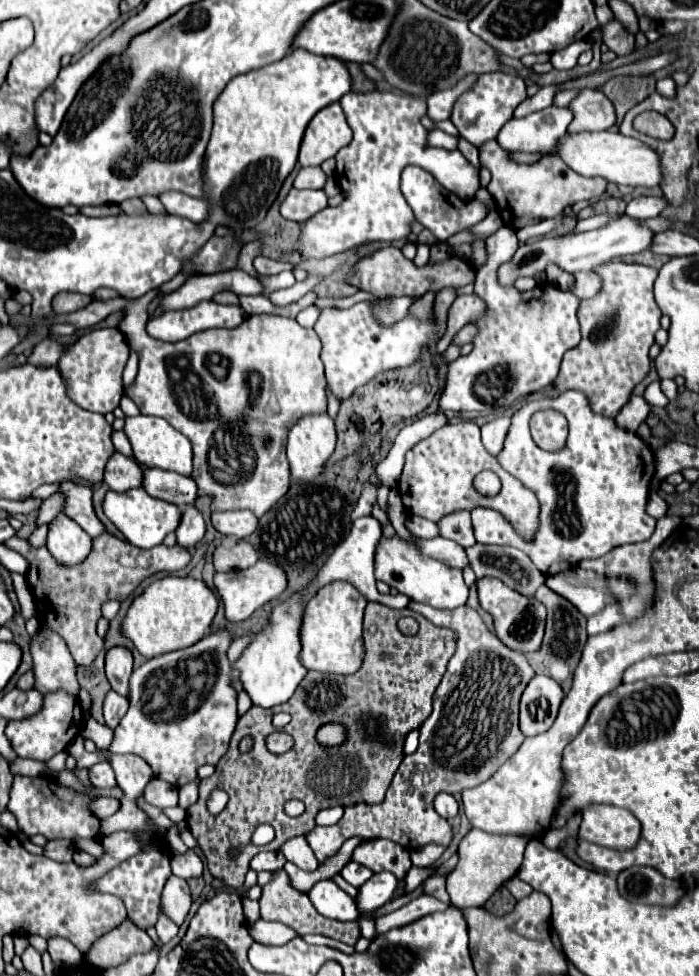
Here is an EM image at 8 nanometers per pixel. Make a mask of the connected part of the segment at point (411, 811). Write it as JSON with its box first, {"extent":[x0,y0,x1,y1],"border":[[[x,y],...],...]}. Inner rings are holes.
{"extent":[305,601,535,865],"border":[[[411,601],[411,609],[421,613],[433,625],[449,627],[451,631],[455,631],[457,649],[455,649],[453,657],[449,659],[447,671],[445,671],[445,675],[443,675],[443,679],[441,679],[441,683],[435,691],[433,713],[425,719],[425,723],[419,729],[421,731],[419,747],[417,747],[415,753],[405,755],[403,763],[399,765],[399,769],[397,769],[397,773],[395,773],[395,777],[389,785],[385,801],[379,803],[379,805],[357,803],[355,807],[347,807],[345,815],[341,817],[341,821],[337,825],[315,827],[315,831],[309,831],[305,835],[311,849],[317,853],[319,865],[323,865],[327,859],[337,855],[341,845],[351,837],[359,837],[363,841],[377,839],[377,837],[391,839],[399,845],[405,845],[405,849],[419,849],[419,847],[431,845],[431,843],[447,847],[451,843],[453,833],[451,833],[451,825],[443,817],[439,817],[437,811],[433,809],[435,795],[441,793],[441,791],[463,791],[467,787],[481,785],[519,749],[519,745],[525,739],[521,729],[519,729],[519,699],[521,699],[521,693],[525,691],[527,683],[535,675],[535,671],[527,663],[525,655],[503,645],[485,627],[479,613],[471,607],[467,607],[467,605],[451,609],[451,611],[441,611],[441,609],[433,609],[433,607],[427,607],[423,603]]]}

